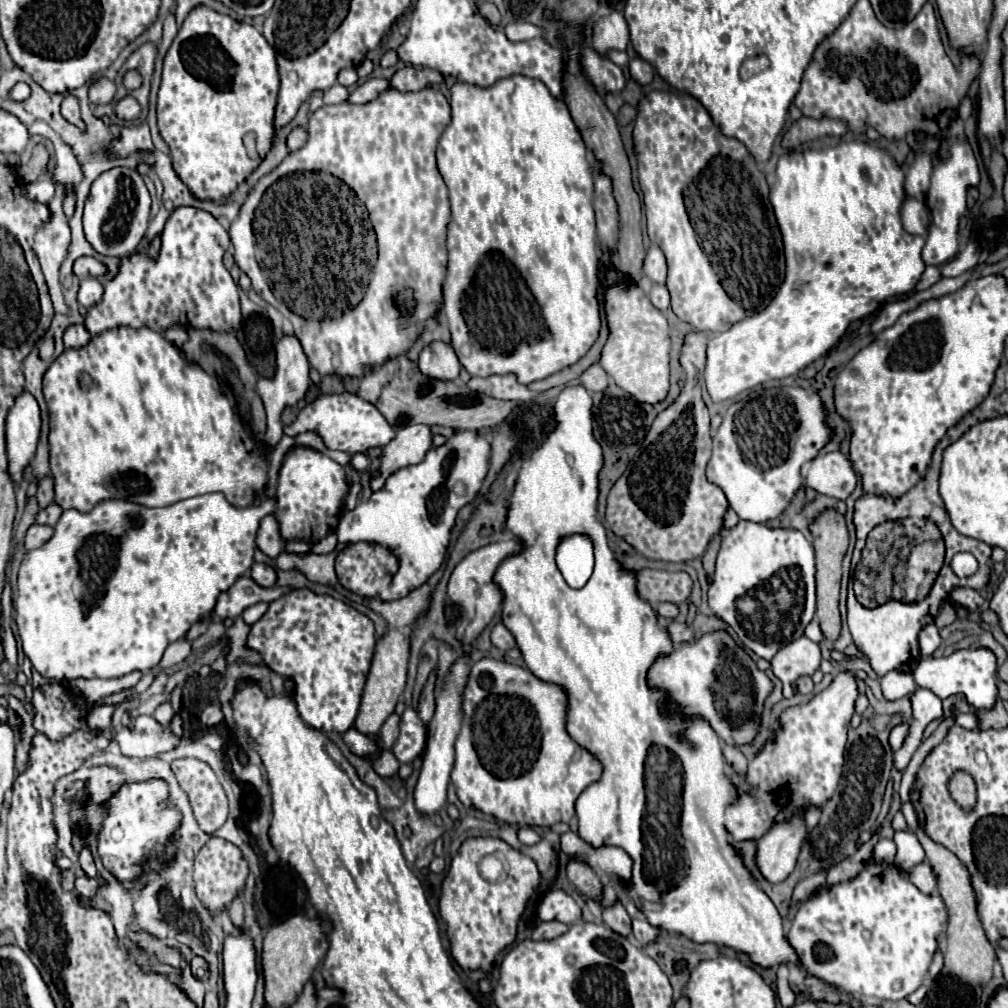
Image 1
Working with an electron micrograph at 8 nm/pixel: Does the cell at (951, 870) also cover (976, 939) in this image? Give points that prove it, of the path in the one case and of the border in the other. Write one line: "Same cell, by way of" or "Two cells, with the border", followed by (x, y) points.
Same cell, by way of (963, 905)

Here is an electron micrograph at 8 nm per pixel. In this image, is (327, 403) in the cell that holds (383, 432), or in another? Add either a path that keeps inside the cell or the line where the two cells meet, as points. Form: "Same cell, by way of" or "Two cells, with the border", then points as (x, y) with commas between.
Same cell, by way of (330, 414)

